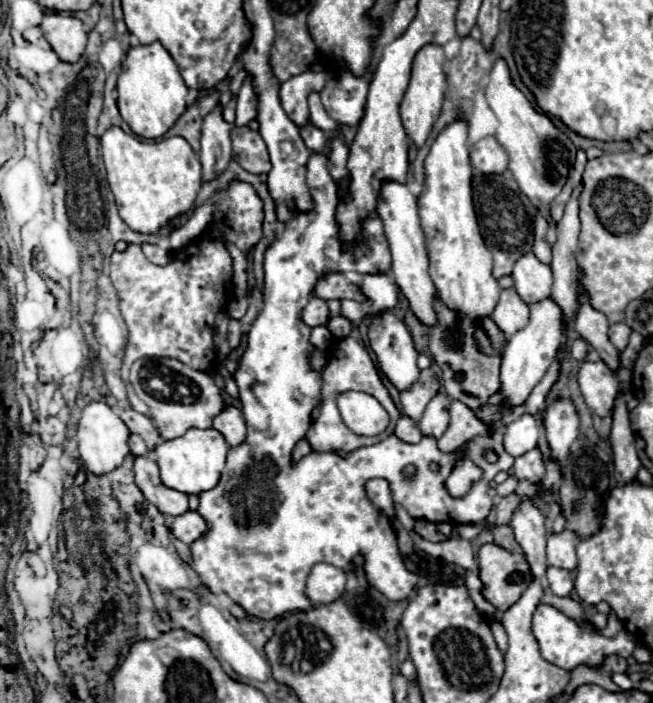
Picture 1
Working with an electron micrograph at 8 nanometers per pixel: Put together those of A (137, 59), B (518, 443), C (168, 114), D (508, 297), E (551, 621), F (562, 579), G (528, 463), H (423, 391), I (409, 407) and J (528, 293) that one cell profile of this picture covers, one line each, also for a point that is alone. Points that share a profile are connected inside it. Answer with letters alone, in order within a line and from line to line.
A C
B
D
E
F
G
H I
J

